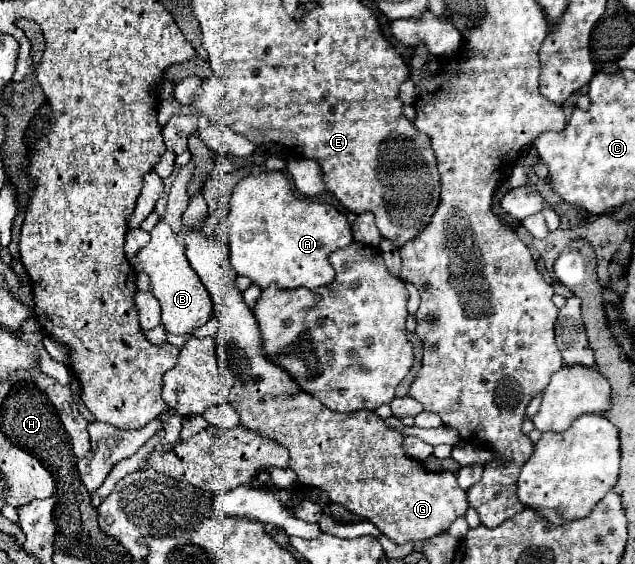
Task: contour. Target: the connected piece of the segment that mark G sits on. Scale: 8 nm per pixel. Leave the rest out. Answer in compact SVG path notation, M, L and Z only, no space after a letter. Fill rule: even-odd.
M200 228L184 232L186 242L186 256L194 272L200 276L202 284L212 296L214 312L220 322L218 332L214 336L216 340L216 352L218 352L218 364L228 370L234 376L234 384L230 388L230 404L240 414L240 424L248 430L254 430L258 434L270 436L276 444L282 444L290 452L288 466L296 472L298 488L320 488L328 494L330 502L342 504L356 516L372 522L384 536L388 536L396 544L426 540L430 536L442 534L450 528L450 524L464 516L468 510L466 490L462 490L456 482L456 476L448 470L444 472L426 472L422 464L404 452L404 438L406 434L386 426L386 422L376 416L376 412L360 410L352 416L334 412L326 408L318 398L302 392L298 388L298 382L290 378L288 372L278 368L276 364L270 364L266 358L266 352L262 352L262 336L258 328L258 320L254 318L252 310L242 300L240 290L236 288L236 272L230 268L230 260L226 258L226 252L222 252L220 240L214 236L206 238Z

